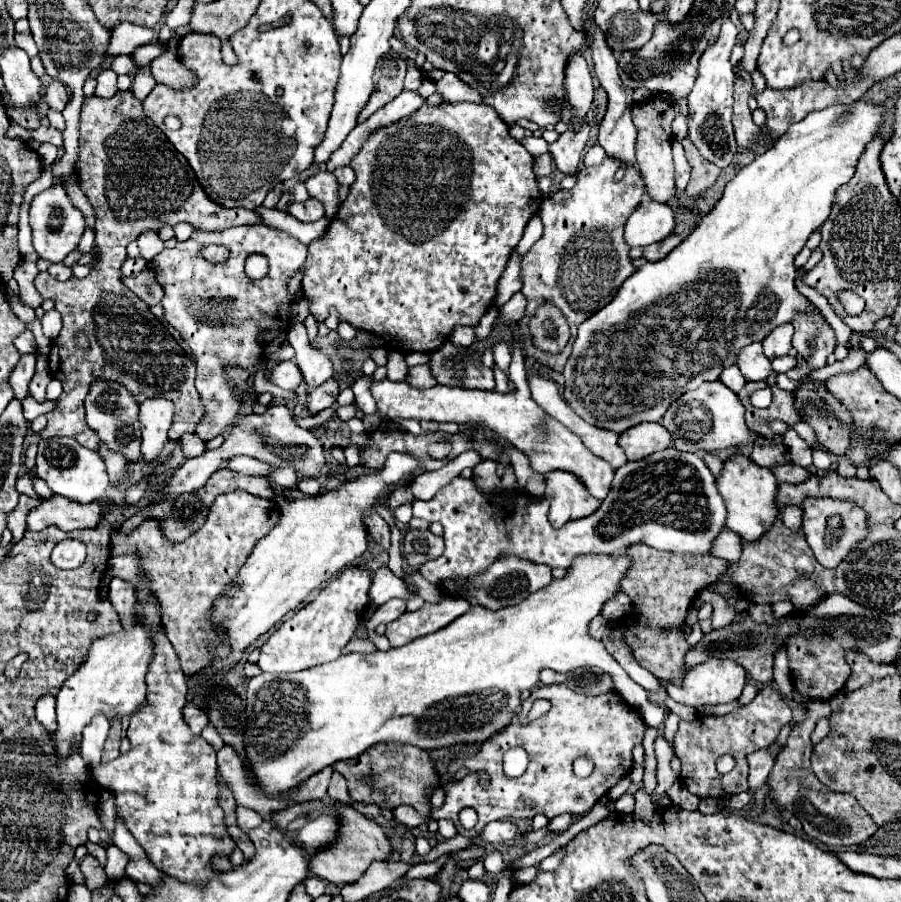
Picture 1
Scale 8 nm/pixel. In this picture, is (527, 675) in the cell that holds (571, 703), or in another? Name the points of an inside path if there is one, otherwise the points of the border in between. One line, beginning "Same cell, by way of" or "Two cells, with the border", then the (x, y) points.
Two cells, with the border (531, 691), (531, 689), (537, 688), (537, 685), (540, 684)

